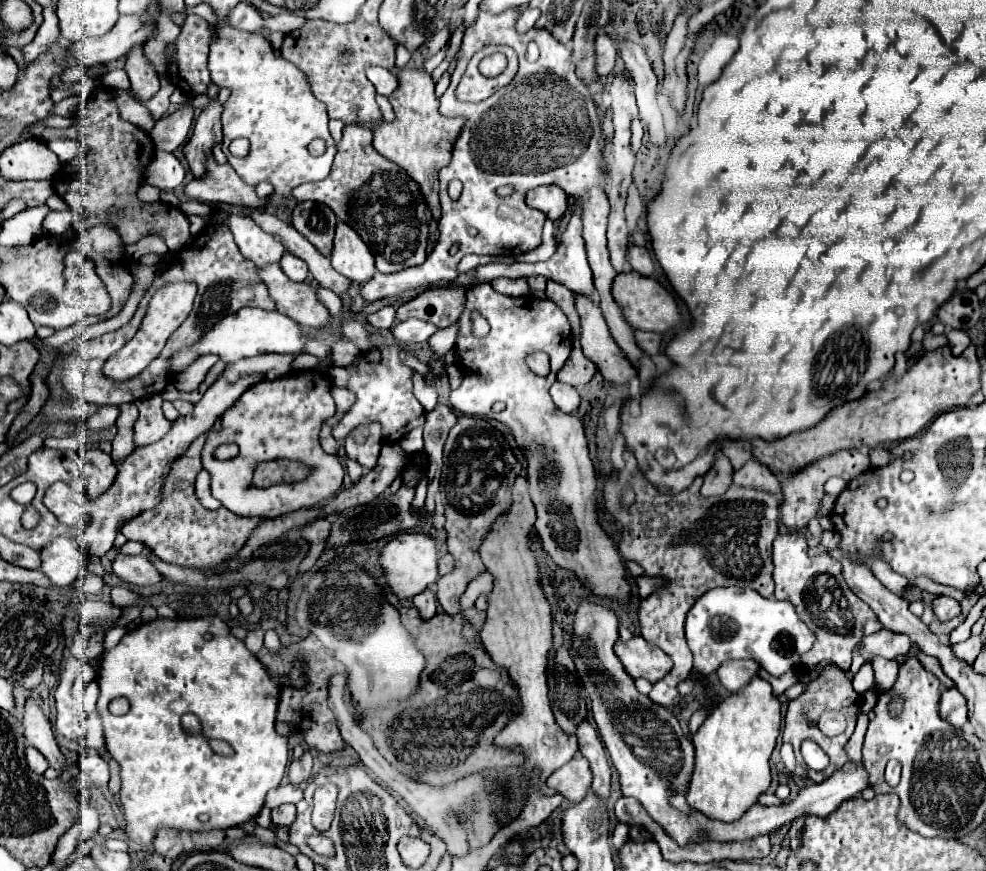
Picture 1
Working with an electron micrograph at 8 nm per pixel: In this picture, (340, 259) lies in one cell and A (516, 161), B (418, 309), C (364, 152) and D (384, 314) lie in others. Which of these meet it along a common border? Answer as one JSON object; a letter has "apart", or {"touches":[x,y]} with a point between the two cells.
{"A":{"touches":[370,278]},"B":"apart","C":{"touches":[362,240]},"D":"apart"}

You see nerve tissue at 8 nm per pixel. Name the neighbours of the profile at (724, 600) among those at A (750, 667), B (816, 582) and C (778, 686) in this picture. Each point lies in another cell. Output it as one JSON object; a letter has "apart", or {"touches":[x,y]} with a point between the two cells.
{"A":{"touches":[738,659]},"B":{"touches":[802,622]},"C":{"touches":[776,676]}}

